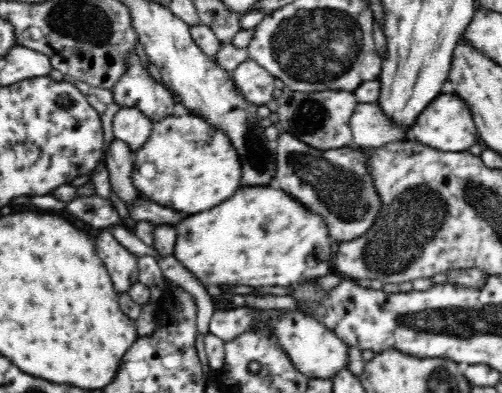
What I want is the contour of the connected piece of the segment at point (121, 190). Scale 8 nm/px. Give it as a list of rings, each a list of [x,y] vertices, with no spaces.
[[[114,138],[105,151],[105,167],[109,171],[113,191],[129,207],[140,197],[139,191],[132,185],[133,150],[125,141]]]

